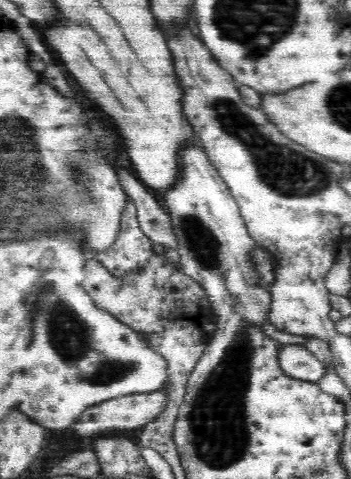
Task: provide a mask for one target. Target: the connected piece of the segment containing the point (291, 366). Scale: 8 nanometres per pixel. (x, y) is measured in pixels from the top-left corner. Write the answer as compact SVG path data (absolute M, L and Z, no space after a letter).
M280 345L278 364L290 378L318 382L326 374L326 364L302 345Z

